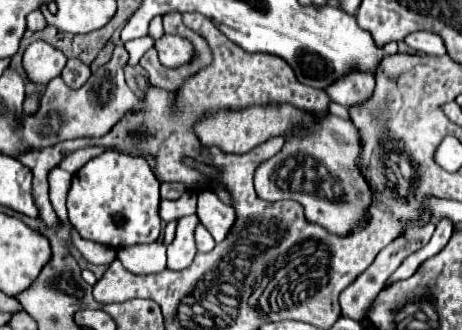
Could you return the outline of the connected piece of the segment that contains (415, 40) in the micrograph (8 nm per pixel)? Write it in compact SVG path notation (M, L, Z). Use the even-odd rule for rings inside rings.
M416 31L410 33L404 39L414 51L418 53L426 53L426 55L446 55L446 47L442 43L442 37L430 33L430 31Z

